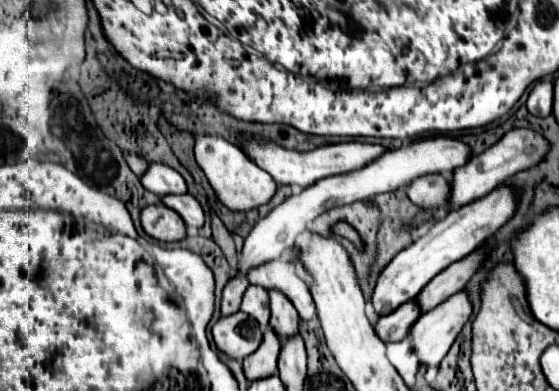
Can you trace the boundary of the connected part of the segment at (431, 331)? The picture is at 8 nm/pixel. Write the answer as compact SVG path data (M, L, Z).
M457 291L455 295L451 295L449 299L445 299L445 303L439 303L439 307L423 313L419 317L419 321L411 327L411 335L413 335L413 349L419 355L419 361L425 363L427 367L437 369L441 359L447 355L447 351L451 349L455 337L461 333L461 327L469 321L473 313L473 305L469 301L469 293L467 291Z

